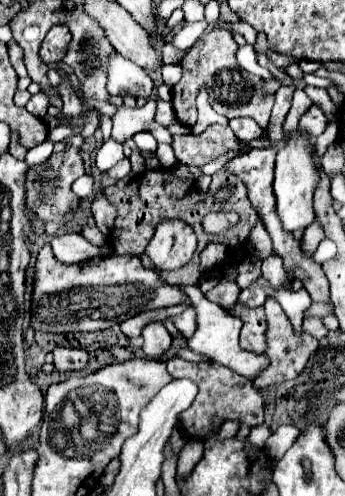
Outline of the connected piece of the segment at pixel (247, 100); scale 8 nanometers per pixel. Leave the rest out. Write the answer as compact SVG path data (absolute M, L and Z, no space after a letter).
M212 29L206 39L196 43L190 53L182 59L182 79L176 83L172 89L172 105L176 111L176 117L182 125L192 127L196 123L196 95L202 85L208 87L210 93L210 105L214 107L216 113L234 119L234 117L252 117L256 119L262 127L268 125L270 111L274 105L274 93L266 93L262 89L264 81L260 75L246 73L238 67L236 61L236 51L238 45L232 39L230 31L224 29Z

